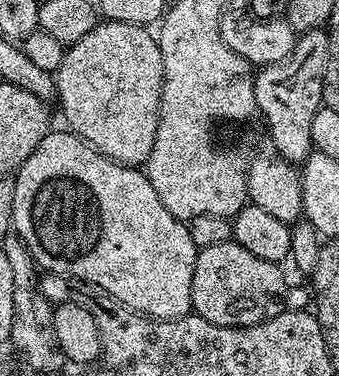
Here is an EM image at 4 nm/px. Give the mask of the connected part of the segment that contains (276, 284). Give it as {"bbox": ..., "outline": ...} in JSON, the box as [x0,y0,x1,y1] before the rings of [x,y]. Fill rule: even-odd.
{"bbox":[191,242,286,327],"outline":[[[227,242],[223,245],[210,245],[207,249],[197,252],[195,273],[191,277],[192,310],[211,325],[224,327],[250,327],[256,323],[267,321],[281,311],[286,310],[285,303],[285,275],[282,268],[271,261],[263,261],[263,257],[255,257],[255,253],[243,249],[243,245]]]}

